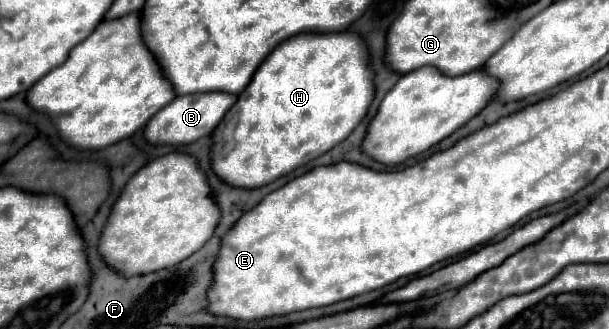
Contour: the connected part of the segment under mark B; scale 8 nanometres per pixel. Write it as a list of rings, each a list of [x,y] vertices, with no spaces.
[[[225,92],[179,96],[173,100],[173,104],[167,104],[165,108],[161,108],[161,112],[157,112],[157,116],[153,116],[153,120],[149,120],[149,124],[143,130],[143,138],[155,146],[191,144],[191,142],[195,142],[203,136],[209,136],[213,132],[217,122],[221,122],[225,112],[231,108],[233,100],[235,100],[235,96],[229,96]]]

